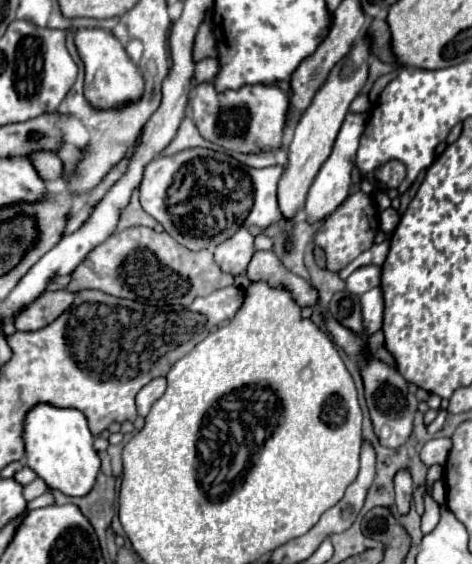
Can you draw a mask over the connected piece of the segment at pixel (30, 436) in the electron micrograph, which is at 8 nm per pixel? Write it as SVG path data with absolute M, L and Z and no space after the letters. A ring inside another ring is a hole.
M36 405L26 415L24 443L28 467L36 471L40 479L50 489L62 491L68 497L86 497L96 485L96 475L100 471L98 453L92 447L92 433L88 429L86 417L76 409L56 409L50 405Z

